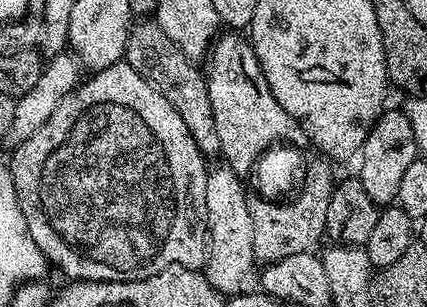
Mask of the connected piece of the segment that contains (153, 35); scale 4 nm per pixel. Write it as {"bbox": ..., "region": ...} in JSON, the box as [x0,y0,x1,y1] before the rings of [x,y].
{"bbox":[125,21,220,156],"region":[[[154,21],[136,22],[128,33],[125,61],[137,69],[166,97],[171,105],[180,113],[200,152],[204,156],[216,156],[220,149],[216,122],[213,118],[213,105],[210,104],[206,76],[198,64],[181,53],[161,25]]]}

